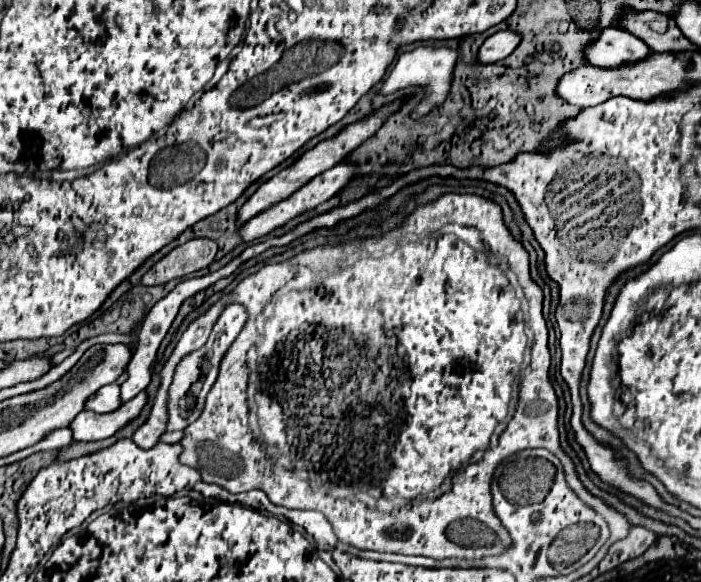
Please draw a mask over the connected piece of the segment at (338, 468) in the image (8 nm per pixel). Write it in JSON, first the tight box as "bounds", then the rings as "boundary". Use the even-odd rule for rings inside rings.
{"bounds":[133,194,585,560],"boundary":[[[445,194],[445,196],[441,196],[441,198],[439,198],[439,200],[437,200],[437,202],[433,202],[433,204],[429,204],[429,206],[423,206],[423,208],[419,208],[419,210],[417,210],[417,212],[415,212],[415,214],[411,214],[411,216],[409,216],[409,218],[406,218],[406,219],[405,219],[405,221],[404,221],[404,222],[403,222],[403,224],[402,224],[402,225],[401,225],[401,226],[399,226],[399,227],[397,227],[397,228],[395,228],[395,229],[394,229],[394,230],[392,230],[392,231],[389,231],[389,232],[387,232],[387,233],[386,233],[386,235],[385,235],[385,234],[384,234],[384,235],[383,235],[383,236],[382,236],[382,237],[379,237],[379,238],[370,238],[370,240],[369,240],[369,239],[362,239],[362,243],[361,243],[361,240],[360,240],[360,239],[356,239],[356,240],[354,240],[354,242],[353,242],[353,241],[352,241],[352,242],[349,242],[349,243],[345,243],[345,242],[340,242],[340,243],[339,243],[339,244],[337,244],[337,245],[336,245],[336,246],[334,246],[334,247],[331,247],[331,246],[324,246],[324,247],[322,247],[322,246],[319,246],[319,247],[316,247],[316,248],[314,248],[314,249],[312,249],[312,250],[305,250],[305,251],[302,251],[302,252],[301,252],[301,253],[299,253],[299,255],[296,255],[296,256],[294,256],[294,257],[292,257],[292,258],[291,258],[291,259],[289,259],[289,260],[287,260],[287,261],[285,261],[285,262],[283,262],[283,264],[269,264],[269,266],[263,266],[263,268],[261,268],[261,270],[259,270],[259,272],[257,272],[257,274],[253,274],[253,276],[249,276],[249,278],[245,278],[245,280],[243,280],[243,282],[241,282],[241,284],[239,284],[239,286],[237,286],[237,288],[235,288],[235,292],[231,292],[231,294],[227,294],[227,296],[225,296],[225,298],[221,298],[221,300],[219,300],[219,302],[217,302],[217,304],[215,304],[215,306],[211,306],[211,308],[209,308],[209,310],[207,310],[207,314],[203,314],[203,316],[201,316],[201,318],[197,318],[197,320],[195,320],[195,322],[193,322],[193,324],[191,324],[191,326],[189,326],[189,328],[187,328],[187,330],[185,330],[185,334],[183,334],[183,336],[181,336],[181,340],[179,340],[179,342],[177,342],[177,348],[175,348],[175,350],[173,350],[173,354],[171,354],[171,358],[169,358],[169,362],[167,362],[167,364],[165,364],[165,368],[163,368],[163,374],[161,374],[161,378],[163,378],[163,384],[161,384],[161,388],[159,388],[159,392],[157,392],[157,398],[155,398],[155,404],[153,404],[153,410],[151,410],[151,414],[149,414],[149,420],[147,420],[147,422],[145,422],[145,424],[143,424],[143,426],[141,426],[141,428],[139,428],[139,430],[137,430],[137,432],[135,432],[135,436],[133,436],[133,442],[135,442],[135,444],[137,444],[137,446],[139,446],[139,448],[145,448],[145,450],[149,450],[149,446],[155,446],[155,444],[157,444],[157,442],[159,442],[159,438],[161,438],[161,434],[163,434],[163,432],[165,432],[165,428],[167,428],[167,390],[169,390],[169,384],[171,384],[171,378],[173,378],[173,374],[175,374],[175,368],[177,368],[177,366],[175,366],[175,364],[179,364],[179,362],[181,362],[181,358],[183,358],[183,356],[187,356],[187,354],[191,354],[191,352],[195,352],[195,350],[199,350],[199,348],[201,348],[201,346],[203,346],[203,344],[205,344],[205,342],[207,342],[207,338],[209,338],[209,334],[211,334],[211,328],[213,328],[213,324],[215,324],[215,320],[217,320],[217,318],[219,318],[219,314],[221,314],[221,312],[223,312],[223,308],[225,308],[225,306],[227,306],[227,304],[243,304],[243,306],[245,306],[245,308],[247,308],[247,310],[249,310],[249,318],[248,318],[248,321],[247,321],[247,324],[246,324],[246,325],[245,325],[245,326],[244,326],[244,330],[243,330],[243,332],[241,332],[241,334],[239,334],[239,338],[237,338],[237,340],[235,340],[235,342],[233,342],[233,346],[231,346],[231,350],[229,350],[229,352],[227,352],[227,354],[225,354],[225,358],[223,358],[223,362],[221,362],[221,370],[219,370],[219,378],[217,378],[217,382],[215,382],[215,386],[213,386],[213,388],[211,388],[211,394],[209,394],[209,398],[207,398],[207,406],[205,406],[205,410],[203,410],[203,414],[201,414],[201,416],[199,416],[199,420],[195,420],[195,422],[193,422],[193,424],[191,424],[191,426],[187,426],[187,432],[185,432],[185,438],[183,438],[183,440],[181,440],[181,444],[183,444],[183,462],[185,462],[185,464],[187,464],[187,466],[191,466],[191,468],[195,468],[195,470],[199,470],[199,472],[200,472],[200,474],[201,474],[201,478],[202,478],[202,480],[203,480],[203,482],[207,482],[207,484],[217,484],[217,486],[223,486],[223,488],[225,488],[225,490],[229,490],[229,492],[233,492],[233,494],[239,494],[239,492],[247,492],[247,490],[253,490],[253,488],[257,488],[257,490],[263,490],[263,492],[265,492],[265,494],[267,494],[267,498],[269,498],[269,500],[271,500],[271,502],[273,502],[273,504],[277,504],[277,506],[285,506],[285,508],[297,508],[297,510],[295,510],[295,509],[292,509],[292,512],[303,512],[303,518],[301,518],[301,520],[303,520],[303,522],[297,522],[297,524],[299,524],[299,527],[302,527],[302,528],[303,528],[303,529],[304,529],[304,531],[305,531],[305,532],[306,532],[306,533],[307,533],[307,534],[309,534],[309,535],[311,535],[311,536],[312,536],[312,537],[313,537],[313,538],[314,538],[314,539],[315,539],[315,540],[316,540],[316,539],[317,539],[317,549],[319,549],[319,550],[329,550],[329,551],[331,551],[331,552],[332,552],[332,558],[333,558],[333,551],[334,551],[334,550],[335,550],[335,549],[336,549],[336,545],[335,545],[335,542],[336,542],[336,541],[337,541],[337,539],[339,539],[339,540],[341,540],[341,542],[345,542],[345,544],[351,544],[351,546],[355,546],[355,548],[363,548],[363,550],[377,550],[377,552],[395,552],[395,554],[415,554],[415,556],[429,556],[429,558],[435,558],[435,560],[443,560],[443,558],[483,558],[483,556],[493,556],[493,554],[501,554],[501,552],[503,552],[503,550],[507,550],[507,546],[509,546],[509,542],[511,542],[511,538],[507,538],[507,530],[503,530],[503,526],[499,526],[499,520],[497,520],[497,518],[495,518],[495,512],[493,512],[493,510],[491,510],[491,494],[489,494],[489,484],[491,484],[491,474],[493,474],[493,470],[495,470],[495,466],[497,466],[497,464],[499,464],[499,462],[501,462],[501,460],[503,460],[503,458],[507,458],[507,456],[509,456],[509,454],[515,454],[515,452],[519,452],[519,450],[525,450],[525,448],[545,448],[545,450],[549,450],[549,452],[553,452],[553,454],[555,454],[555,456],[557,456],[557,458],[559,458],[559,460],[561,460],[561,464],[563,464],[563,472],[565,472],[565,480],[569,480],[569,488],[571,488],[571,490],[585,490],[585,488],[583,488],[583,484],[581,484],[581,482],[579,482],[579,478],[577,478],[577,472],[575,472],[575,468],[573,468],[573,462],[571,462],[571,460],[569,460],[569,456],[567,456],[567,454],[565,454],[565,452],[563,452],[563,450],[561,450],[561,448],[559,448],[559,432],[557,432],[557,396],[555,396],[555,392],[553,392],[553,386],[551,386],[551,382],[549,382],[549,360],[551,360],[551,358],[549,358],[549,348],[547,348],[547,326],[545,326],[545,320],[543,320],[543,312],[541,312],[541,308],[543,308],[543,292],[541,292],[541,288],[539,288],[539,286],[537,286],[537,284],[535,284],[535,282],[533,282],[533,280],[531,280],[531,276],[529,276],[529,256],[527,256],[527,252],[525,252],[525,250],[523,250],[523,246],[521,246],[521,244],[519,244],[519,242],[515,242],[515,240],[513,240],[513,238],[511,238],[511,234],[509,234],[509,230],[507,230],[507,228],[505,228],[505,224],[503,224],[503,216],[501,216],[501,208],[499,208],[499,206],[495,206],[495,204],[493,204],[493,202],[491,202],[491,200],[485,200],[485,198],[481,198],[481,196],[475,196],[475,194]],[[439,228],[441,228],[441,232],[442,232],[442,234],[449,234],[449,233],[450,233],[450,234],[456,234],[456,236],[457,236],[457,238],[458,238],[458,239],[460,239],[460,240],[457,240],[457,238],[455,238],[455,236],[441,236],[441,238],[435,238],[435,236],[429,236],[429,238],[425,238],[425,240],[423,240],[423,242],[417,242],[417,244],[411,244],[411,246],[398,246],[398,241],[401,241],[401,240],[402,240],[402,239],[401,239],[401,234],[402,234],[402,233],[405,233],[405,230],[413,230],[413,232],[415,232],[415,234],[416,234],[416,235],[417,235],[417,236],[420,236],[420,235],[422,235],[422,234],[423,234],[423,233],[424,233],[424,232],[436,232],[436,231],[439,231]],[[461,240],[463,240],[463,241],[464,241],[464,242],[467,242],[467,243],[468,243],[468,244],[469,244],[469,245],[470,245],[470,246],[471,246],[471,247],[473,247],[473,248],[475,248],[475,250],[482,250],[482,249],[483,249],[483,247],[484,247],[484,245],[483,245],[483,244],[485,244],[485,248],[487,248],[487,250],[489,250],[489,252],[493,252],[493,254],[497,254],[497,256],[499,256],[499,258],[505,258],[505,260],[507,260],[507,262],[505,262],[505,264],[507,264],[507,266],[509,266],[509,270],[511,270],[511,272],[513,272],[513,274],[515,274],[515,275],[509,275],[509,276],[508,276],[508,280],[509,280],[509,282],[510,282],[510,285],[511,285],[511,286],[512,286],[512,287],[513,287],[513,289],[514,289],[514,290],[515,290],[515,292],[513,292],[513,290],[511,290],[511,288],[507,288],[507,278],[505,278],[505,276],[503,276],[503,272],[501,272],[501,268],[499,268],[499,264],[489,264],[489,258],[491,258],[491,254],[485,254],[485,252],[475,252],[475,250],[473,250],[473,248],[469,248],[469,246],[467,246],[467,244],[463,244],[463,242],[461,242]],[[525,324],[527,324],[527,326],[529,326],[529,328],[531,328],[531,330],[533,330],[533,334],[535,334],[535,340],[534,340],[534,335],[527,335],[527,338],[525,338]],[[255,342],[257,342],[257,350],[259,350],[259,362],[261,362],[261,366],[267,366],[267,368],[269,368],[269,370],[265,370],[265,372],[269,372],[269,374],[263,374],[263,378],[259,378],[259,380],[257,380],[257,378],[258,378],[258,377],[259,377],[259,374],[260,374],[260,370],[259,370],[259,366],[258,366],[258,364],[257,364],[257,357],[258,357],[258,356],[257,356],[257,355],[254,355],[254,359],[248,359],[248,361],[247,361],[247,364],[245,364],[245,358],[247,358],[247,350],[249,350],[249,348],[251,348],[251,346],[253,346],[253,344],[255,344]],[[351,344],[357,344],[357,346],[359,346],[359,350],[357,350],[357,364],[353,364],[353,368],[351,368],[351,364],[349,364],[349,366],[341,366],[341,364],[339,364],[339,362],[347,362],[347,360],[349,360],[349,358],[347,358],[347,354],[345,354],[345,356],[343,356],[343,354],[341,354],[341,350],[343,350],[343,352],[347,352],[347,346],[349,346],[349,352],[351,352],[351,348],[353,348],[353,346],[351,346]],[[517,376],[521,376],[521,382],[519,382],[519,402],[517,402],[517,406],[515,406],[515,414],[513,414],[513,420],[511,420],[511,422],[509,422],[509,424],[507,424],[507,428],[505,428],[505,430],[503,430],[503,434],[501,434],[501,436],[499,436],[499,444],[497,444],[497,446],[495,446],[495,448],[487,448],[487,446],[489,446],[489,438],[491,438],[491,434],[493,434],[493,430],[495,430],[495,426],[497,426],[497,424],[499,424],[499,422],[501,422],[501,420],[505,420],[505,416],[507,416],[507,406],[509,406],[509,402],[511,402],[511,394],[513,394],[513,384],[515,384],[515,380],[517,380]],[[247,394],[248,394],[248,401],[249,401],[249,403],[252,403],[252,402],[254,402],[254,397],[255,397],[255,400],[257,400],[257,405],[256,405],[256,411],[257,411],[257,406],[259,406],[259,432],[261,432],[261,440],[263,440],[263,441],[254,441],[254,438],[253,438],[253,434],[255,434],[255,433],[256,433],[256,430],[257,430],[257,428],[258,428],[258,417],[257,417],[257,413],[256,413],[256,418],[248,418],[248,416],[249,416],[249,412],[250,412],[250,408],[249,408],[249,405],[248,405],[248,402],[247,402]],[[451,472],[455,472],[455,476],[453,476],[453,484],[452,484],[452,482],[451,482],[451,478],[450,478],[450,477],[449,477],[449,474],[451,474]]]}

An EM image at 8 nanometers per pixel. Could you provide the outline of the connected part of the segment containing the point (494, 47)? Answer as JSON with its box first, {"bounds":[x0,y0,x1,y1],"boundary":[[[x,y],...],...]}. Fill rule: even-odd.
{"bounds":[479,30,521,64],"boundary":[[[499,30],[493,36],[489,36],[481,50],[479,50],[479,62],[481,64],[493,64],[497,60],[507,58],[521,42],[521,34],[513,30]]]}

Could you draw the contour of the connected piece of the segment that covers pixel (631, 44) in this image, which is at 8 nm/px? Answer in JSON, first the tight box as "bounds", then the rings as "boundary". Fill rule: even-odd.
{"bounds":[585,28,651,70],"boundary":[[[607,28],[601,38],[585,48],[585,54],[593,66],[613,70],[623,64],[635,64],[649,58],[651,50],[643,40],[621,28]]]}

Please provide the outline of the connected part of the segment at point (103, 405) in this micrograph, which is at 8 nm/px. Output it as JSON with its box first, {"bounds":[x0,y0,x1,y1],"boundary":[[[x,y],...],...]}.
{"bounds":[87,384,121,414],"boundary":[[[109,384],[105,388],[101,388],[97,394],[91,396],[91,400],[87,400],[87,410],[93,410],[93,412],[101,412],[101,414],[107,414],[107,412],[113,412],[121,406],[121,396],[119,396],[119,386],[117,384]]]}

